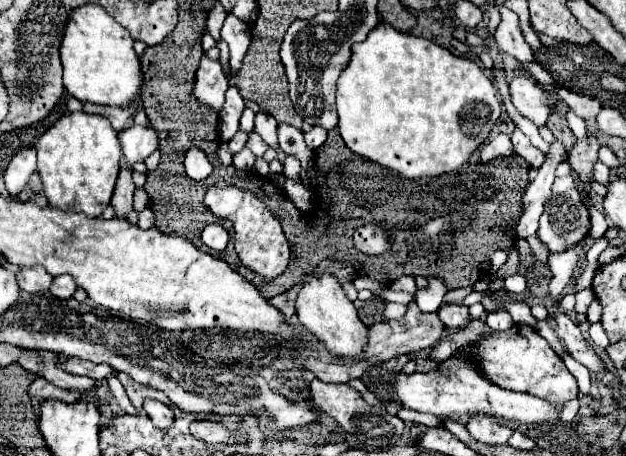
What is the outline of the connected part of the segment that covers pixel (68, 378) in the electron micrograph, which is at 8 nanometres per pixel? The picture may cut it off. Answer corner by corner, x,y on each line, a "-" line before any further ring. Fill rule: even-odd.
26,350
24,354
20,354
18,364
26,370
30,370
36,376
44,376
48,378
48,382
62,386
66,390
84,390
88,392
88,396
92,396
96,382
92,382
92,378
84,378
84,376
76,376
70,374
62,368
58,368
58,356
54,352
46,352
46,350

